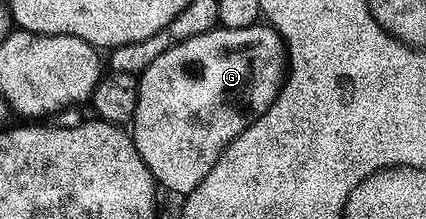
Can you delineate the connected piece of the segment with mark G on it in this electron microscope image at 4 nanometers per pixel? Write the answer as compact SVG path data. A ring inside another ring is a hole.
M219 25L213 31L200 33L200 37L188 37L188 41L172 45L168 53L160 53L160 57L137 76L138 96L132 120L134 147L152 173L155 184L162 189L167 187L179 197L191 195L204 177L212 173L212 165L220 161L220 153L276 101L285 71L284 44L269 25L244 29Z

